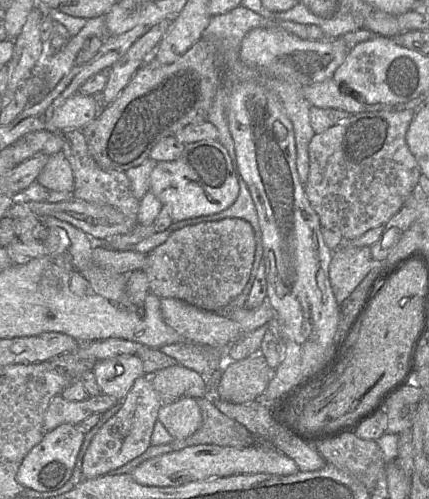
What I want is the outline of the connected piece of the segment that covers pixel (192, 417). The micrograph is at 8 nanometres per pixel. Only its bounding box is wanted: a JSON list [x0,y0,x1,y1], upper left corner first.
[158,397,203,439]

